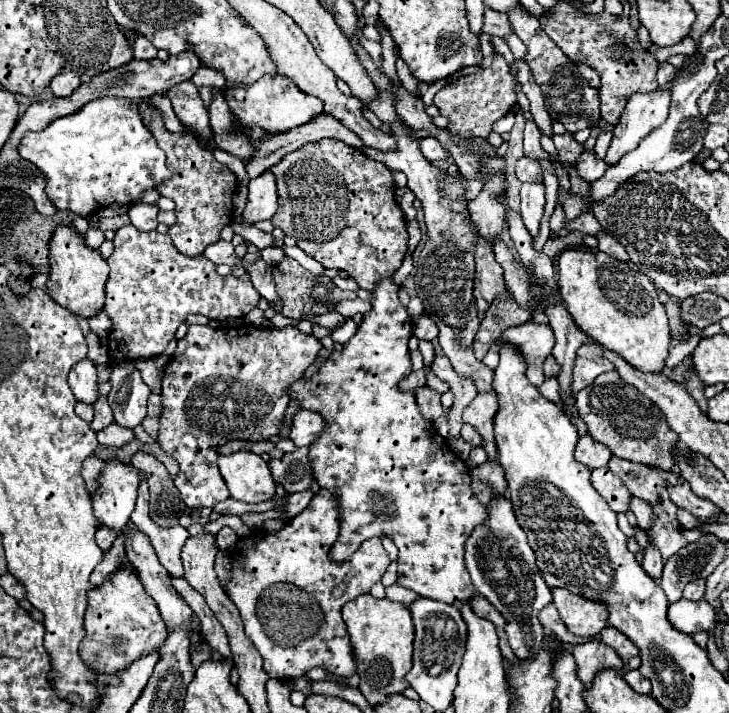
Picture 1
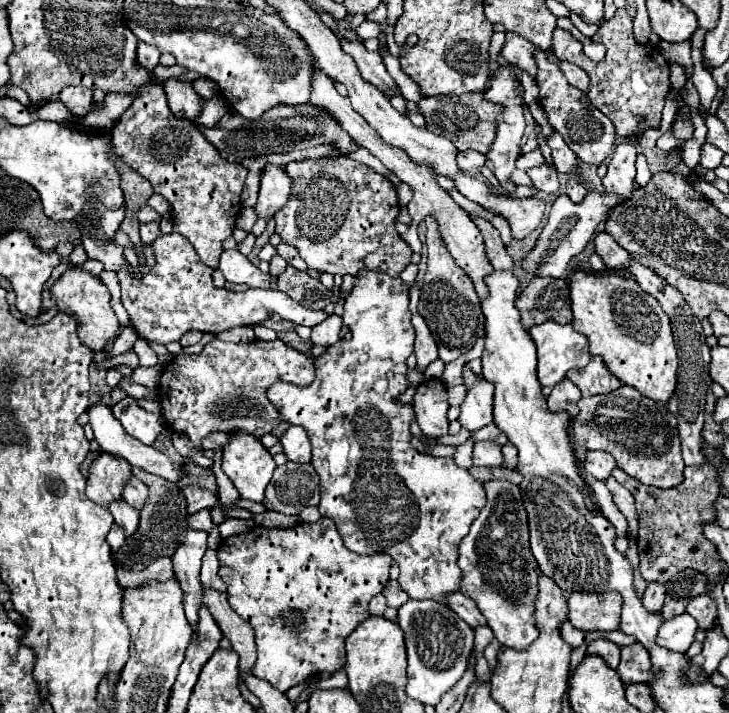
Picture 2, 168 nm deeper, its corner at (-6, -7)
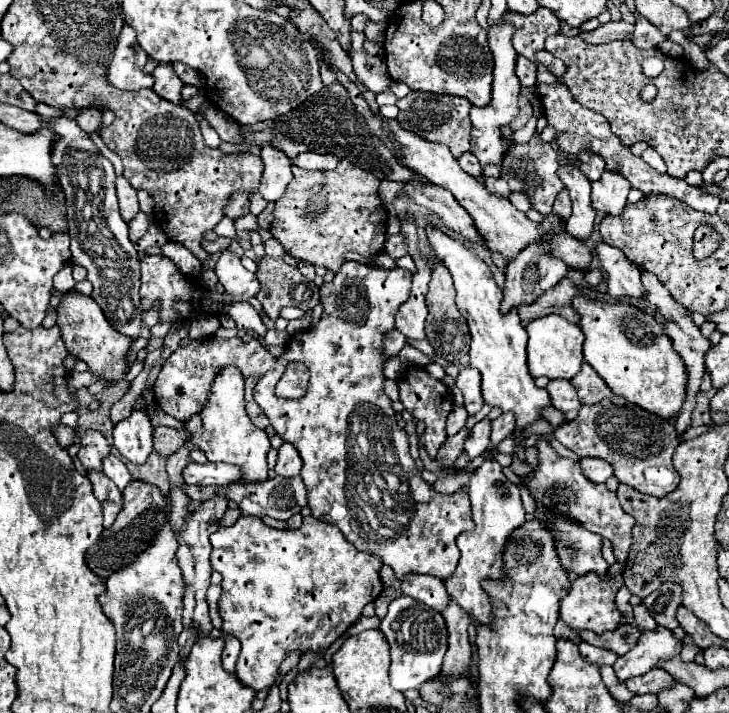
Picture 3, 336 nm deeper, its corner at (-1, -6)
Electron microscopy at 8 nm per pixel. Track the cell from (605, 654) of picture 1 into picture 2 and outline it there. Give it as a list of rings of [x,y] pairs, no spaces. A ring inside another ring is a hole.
[[[593,640],[587,646],[587,654],[599,654],[613,670],[619,664],[619,646],[613,644],[613,642],[609,642],[609,640]]]

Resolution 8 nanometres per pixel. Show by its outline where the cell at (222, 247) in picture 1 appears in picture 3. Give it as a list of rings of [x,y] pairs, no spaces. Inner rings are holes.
[[[226,249],[220,255],[214,269],[216,269],[216,275],[218,275],[220,283],[224,285],[226,293],[230,293],[234,297],[234,301],[246,301],[248,297],[252,297],[260,291],[260,283],[258,283],[256,275],[250,273],[248,269],[244,269],[240,257],[230,249]]]

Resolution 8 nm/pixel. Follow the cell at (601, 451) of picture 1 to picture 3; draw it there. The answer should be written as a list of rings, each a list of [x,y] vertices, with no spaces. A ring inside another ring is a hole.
[[[582,457],[580,459],[580,467],[582,467],[582,473],[590,479],[590,481],[594,481],[594,483],[604,483],[608,477],[612,477],[614,473],[612,473],[612,465],[610,463],[606,463],[606,461],[602,461],[602,459],[594,459],[594,457]]]

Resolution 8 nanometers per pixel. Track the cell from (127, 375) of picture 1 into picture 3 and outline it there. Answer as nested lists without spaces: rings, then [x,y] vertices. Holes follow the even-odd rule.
[[[138,409],[128,419],[114,425],[114,447],[130,461],[144,463],[152,453],[152,421],[146,411]]]

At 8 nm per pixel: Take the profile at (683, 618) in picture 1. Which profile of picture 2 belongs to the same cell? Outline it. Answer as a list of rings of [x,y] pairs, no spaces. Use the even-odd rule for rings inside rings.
[[[689,614],[675,616],[667,622],[661,624],[659,634],[657,634],[657,644],[679,654],[687,654],[689,646],[693,644],[693,634],[697,626],[695,620]]]

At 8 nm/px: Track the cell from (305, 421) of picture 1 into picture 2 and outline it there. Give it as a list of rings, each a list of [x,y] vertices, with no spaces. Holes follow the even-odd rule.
[[[291,426],[289,430],[285,430],[279,442],[289,462],[299,462],[299,464],[311,462],[311,444],[307,442],[307,432],[301,426]]]

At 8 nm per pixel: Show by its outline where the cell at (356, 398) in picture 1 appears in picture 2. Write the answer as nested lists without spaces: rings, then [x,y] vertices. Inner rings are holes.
[[[359,270],[359,274],[353,280],[353,290],[351,294],[345,298],[345,312],[343,312],[343,324],[349,328],[351,332],[351,340],[339,340],[333,346],[329,346],[321,356],[315,358],[315,370],[317,370],[317,378],[311,386],[305,388],[297,388],[291,384],[273,384],[267,390],[267,398],[269,402],[277,408],[279,416],[283,422],[293,424],[293,426],[301,426],[307,430],[309,434],[309,442],[313,448],[313,458],[311,458],[311,466],[315,468],[315,472],[319,474],[319,490],[321,490],[321,502],[319,502],[319,512],[321,516],[329,516],[333,518],[345,546],[357,554],[389,554],[397,564],[399,564],[399,586],[403,592],[409,594],[409,598],[415,600],[435,600],[435,602],[443,602],[443,598],[449,592],[459,590],[459,578],[461,578],[461,570],[457,566],[457,546],[459,542],[467,536],[467,530],[471,528],[473,520],[479,516],[481,508],[485,506],[485,494],[483,494],[483,484],[479,480],[475,480],[465,468],[459,468],[453,458],[433,458],[427,454],[417,452],[411,446],[411,432],[409,432],[409,424],[415,418],[413,406],[403,404],[399,398],[401,394],[409,388],[409,380],[407,380],[407,364],[405,360],[413,354],[413,340],[415,340],[415,330],[411,330],[411,312],[409,312],[409,286],[401,280],[401,278],[391,278],[383,272],[371,272],[371,270]]]

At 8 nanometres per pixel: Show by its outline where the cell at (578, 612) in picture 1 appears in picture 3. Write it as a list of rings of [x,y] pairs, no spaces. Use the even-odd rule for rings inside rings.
[[[588,573],[586,577],[574,579],[568,597],[560,605],[562,621],[568,627],[572,627],[572,629],[580,629],[580,631],[582,629],[590,629],[596,635],[616,629],[620,625],[620,621],[622,621],[622,613],[616,609],[616,603],[614,603],[614,597],[616,597],[616,591],[620,589],[620,585],[622,585],[622,577],[620,575],[610,577],[610,583],[604,581],[596,573]]]

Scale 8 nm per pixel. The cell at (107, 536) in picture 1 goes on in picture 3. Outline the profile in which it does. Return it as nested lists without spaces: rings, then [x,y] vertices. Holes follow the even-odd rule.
[[[104,503],[102,507],[104,507],[104,529],[108,529],[114,523],[116,515],[120,513],[120,507],[114,503]]]

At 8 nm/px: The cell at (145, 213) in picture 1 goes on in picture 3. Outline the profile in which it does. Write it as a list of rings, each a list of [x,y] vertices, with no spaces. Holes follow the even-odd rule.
[[[140,211],[140,213],[128,223],[128,227],[130,227],[130,239],[132,239],[132,243],[136,243],[136,241],[148,231],[148,227],[150,227],[150,219],[148,219],[146,213]]]

